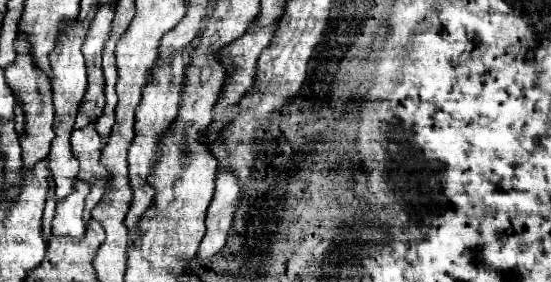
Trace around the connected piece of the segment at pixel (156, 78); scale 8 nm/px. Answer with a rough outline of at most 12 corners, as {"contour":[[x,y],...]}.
{"contour":[[157,61],[129,147],[133,189],[125,225],[137,237],[155,193],[147,175],[159,135],[177,117],[185,65]]}

